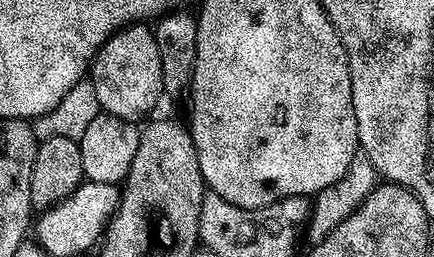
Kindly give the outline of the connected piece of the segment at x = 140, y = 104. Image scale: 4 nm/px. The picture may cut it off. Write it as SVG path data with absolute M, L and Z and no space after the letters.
M144 23L125 25L110 39L106 39L106 43L96 52L96 58L92 60L90 66L90 79L94 83L94 91L98 95L101 110L118 119L126 119L133 123L143 122L149 116L147 113L159 103L160 97L165 96L162 55L158 55L155 32L149 26L147 29L146 26L147 24Z

